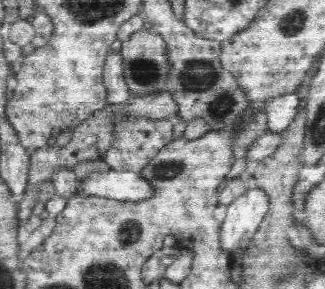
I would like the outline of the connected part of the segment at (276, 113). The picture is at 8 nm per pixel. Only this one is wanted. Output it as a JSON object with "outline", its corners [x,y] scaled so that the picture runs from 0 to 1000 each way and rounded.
{"outline":[[[914,318],[825,339],[812,370],[822,405],[822,453],[831,460],[871,457],[923,388],[923,353]]]}

